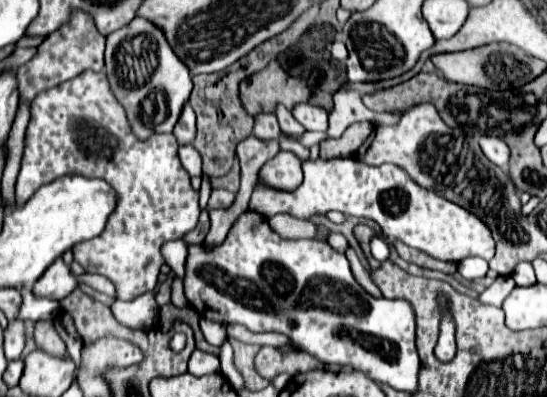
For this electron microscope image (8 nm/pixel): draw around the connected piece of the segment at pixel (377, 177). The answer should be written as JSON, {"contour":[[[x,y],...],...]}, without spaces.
{"contour":[[[336,157],[330,161],[302,161],[304,181],[298,191],[266,191],[254,187],[250,199],[250,211],[258,211],[266,219],[278,213],[288,213],[298,219],[312,219],[314,215],[326,215],[328,211],[340,211],[344,215],[366,217],[382,227],[388,245],[396,241],[420,249],[426,255],[460,263],[466,257],[482,257],[490,261],[494,257],[494,241],[490,229],[464,207],[416,185],[408,173],[396,165],[372,167],[354,157]]]}

